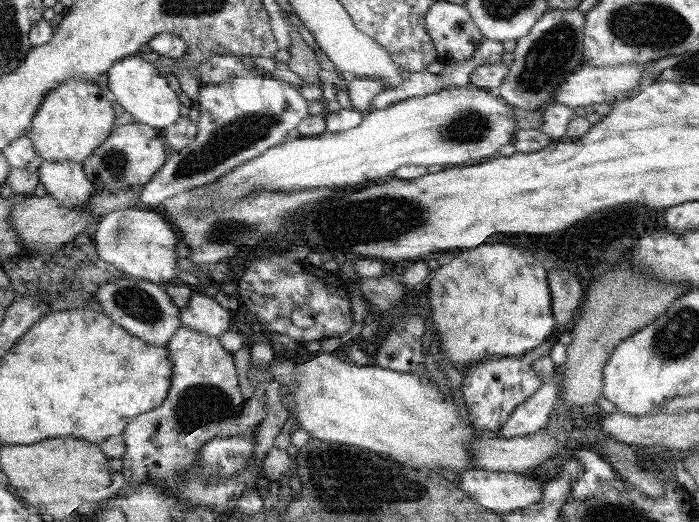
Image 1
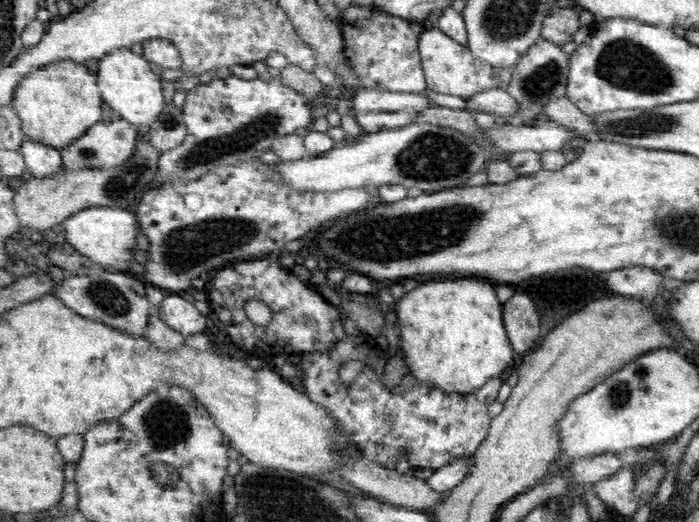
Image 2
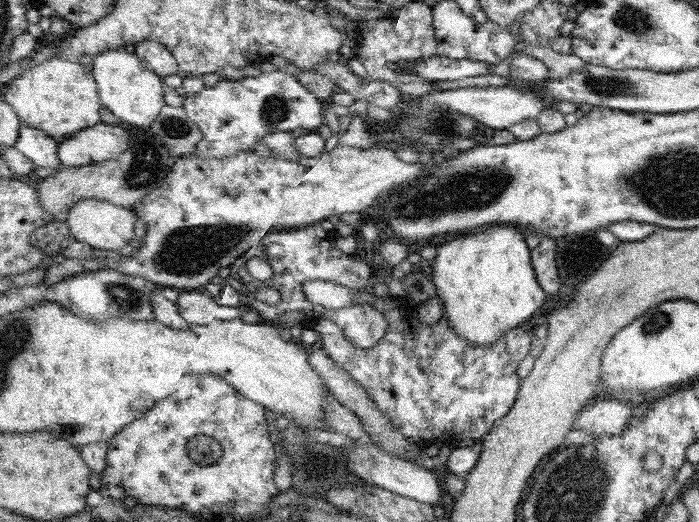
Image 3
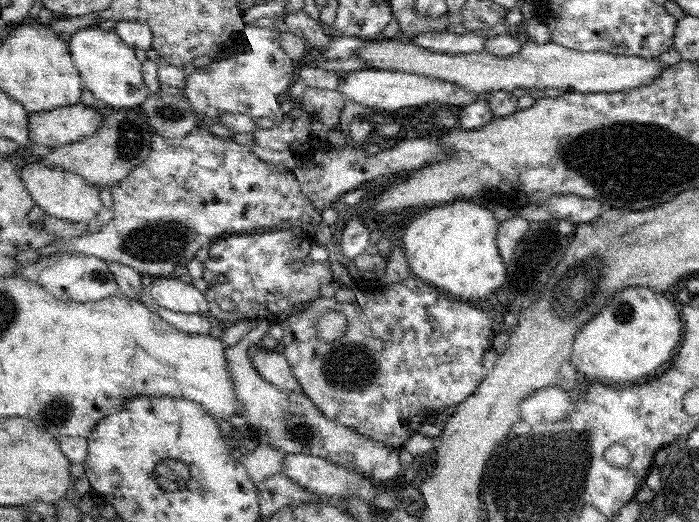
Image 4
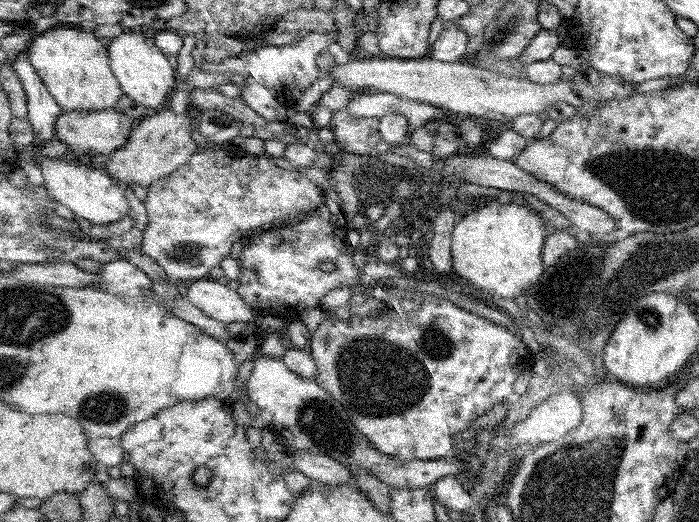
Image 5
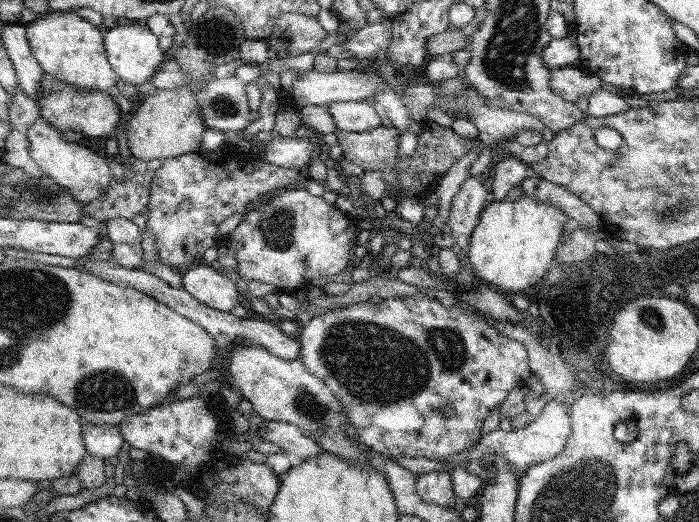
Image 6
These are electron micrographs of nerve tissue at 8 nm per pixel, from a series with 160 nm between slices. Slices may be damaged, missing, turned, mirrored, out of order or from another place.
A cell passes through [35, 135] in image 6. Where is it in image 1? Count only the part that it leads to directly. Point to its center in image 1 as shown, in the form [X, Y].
[143, 244]

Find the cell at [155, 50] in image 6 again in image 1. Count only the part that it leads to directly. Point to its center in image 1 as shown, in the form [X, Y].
[137, 85]

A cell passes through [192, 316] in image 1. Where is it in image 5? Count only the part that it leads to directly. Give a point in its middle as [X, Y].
[215, 300]

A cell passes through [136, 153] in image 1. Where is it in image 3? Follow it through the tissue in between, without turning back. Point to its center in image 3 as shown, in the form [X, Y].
[104, 143]

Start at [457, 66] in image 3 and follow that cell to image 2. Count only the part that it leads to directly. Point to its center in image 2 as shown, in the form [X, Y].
[366, 101]

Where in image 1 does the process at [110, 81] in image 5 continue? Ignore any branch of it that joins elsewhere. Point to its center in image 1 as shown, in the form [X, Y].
[79, 116]

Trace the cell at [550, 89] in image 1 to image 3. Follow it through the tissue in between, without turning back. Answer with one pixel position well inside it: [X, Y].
[540, 27]

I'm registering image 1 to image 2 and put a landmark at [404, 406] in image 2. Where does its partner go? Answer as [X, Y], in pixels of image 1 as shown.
[459, 365]

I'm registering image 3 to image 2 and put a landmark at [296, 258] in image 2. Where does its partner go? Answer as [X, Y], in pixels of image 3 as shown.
[321, 233]

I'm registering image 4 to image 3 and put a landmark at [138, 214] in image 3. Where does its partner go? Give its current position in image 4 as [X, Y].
[115, 201]

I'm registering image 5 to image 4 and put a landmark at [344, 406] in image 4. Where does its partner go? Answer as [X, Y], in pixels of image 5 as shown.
[376, 415]

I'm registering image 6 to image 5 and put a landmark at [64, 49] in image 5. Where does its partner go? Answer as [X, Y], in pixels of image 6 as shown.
[59, 39]

